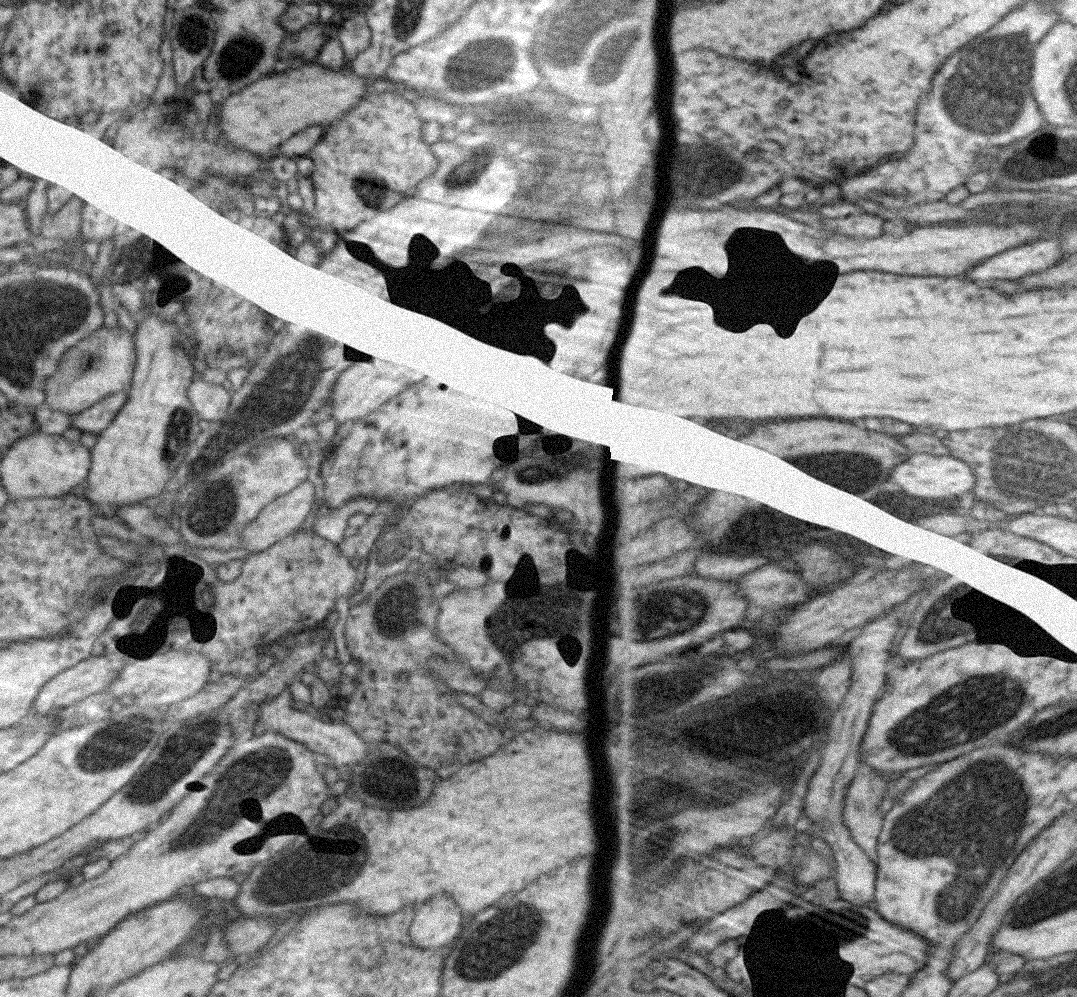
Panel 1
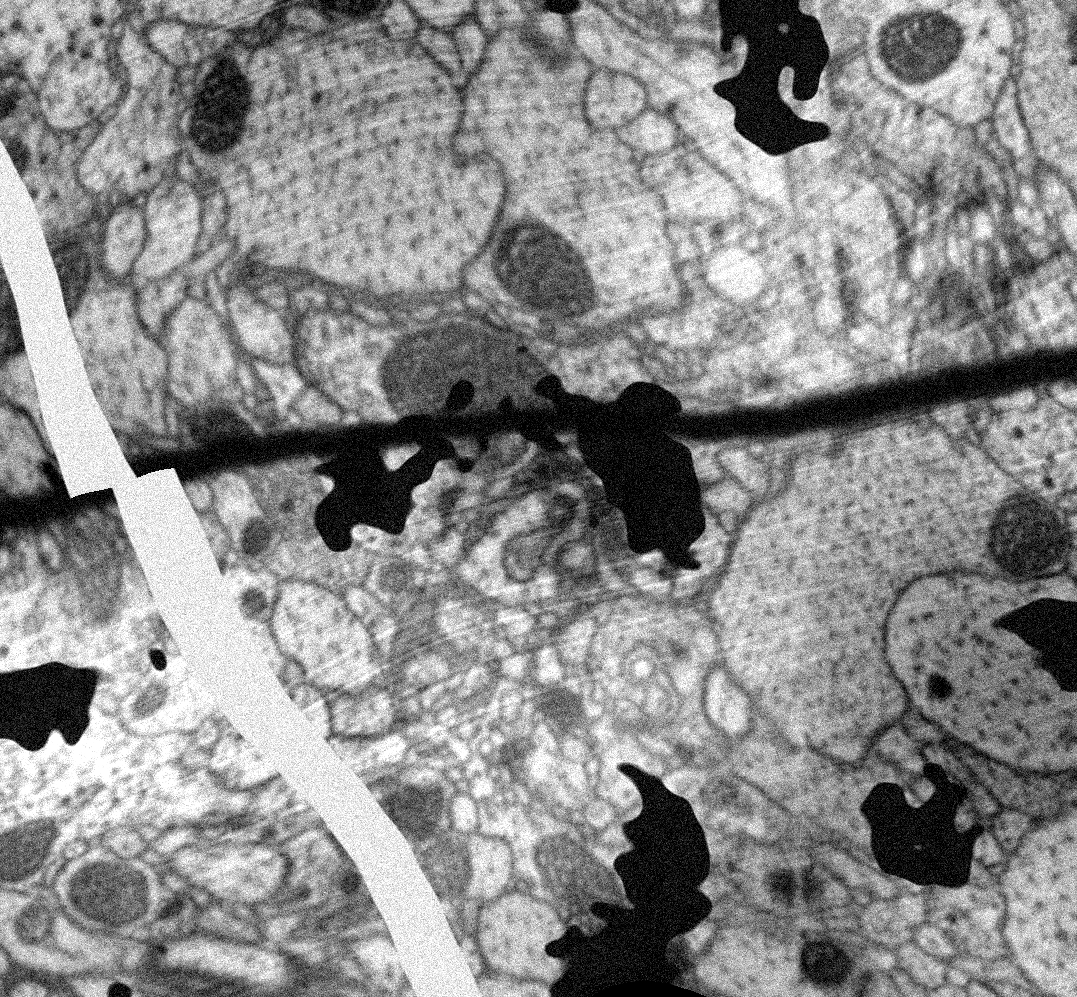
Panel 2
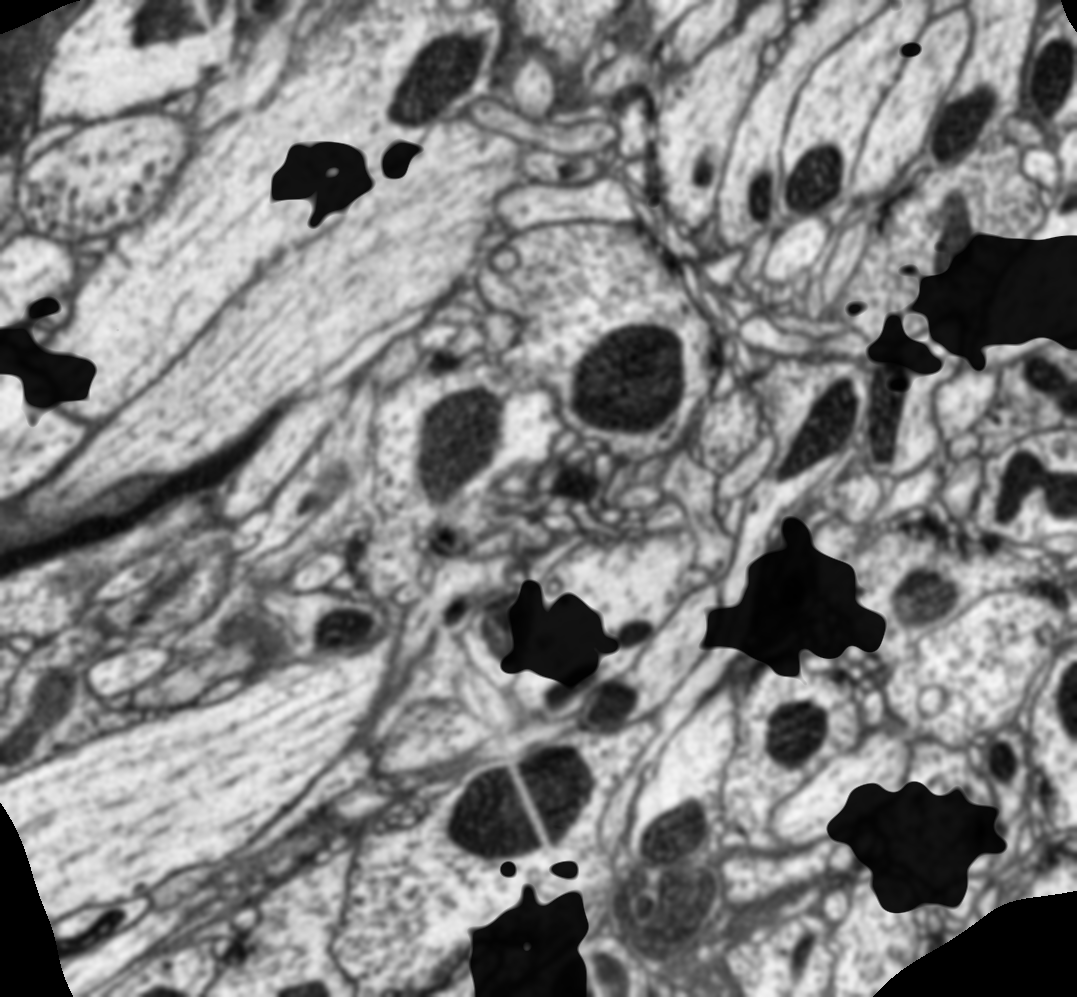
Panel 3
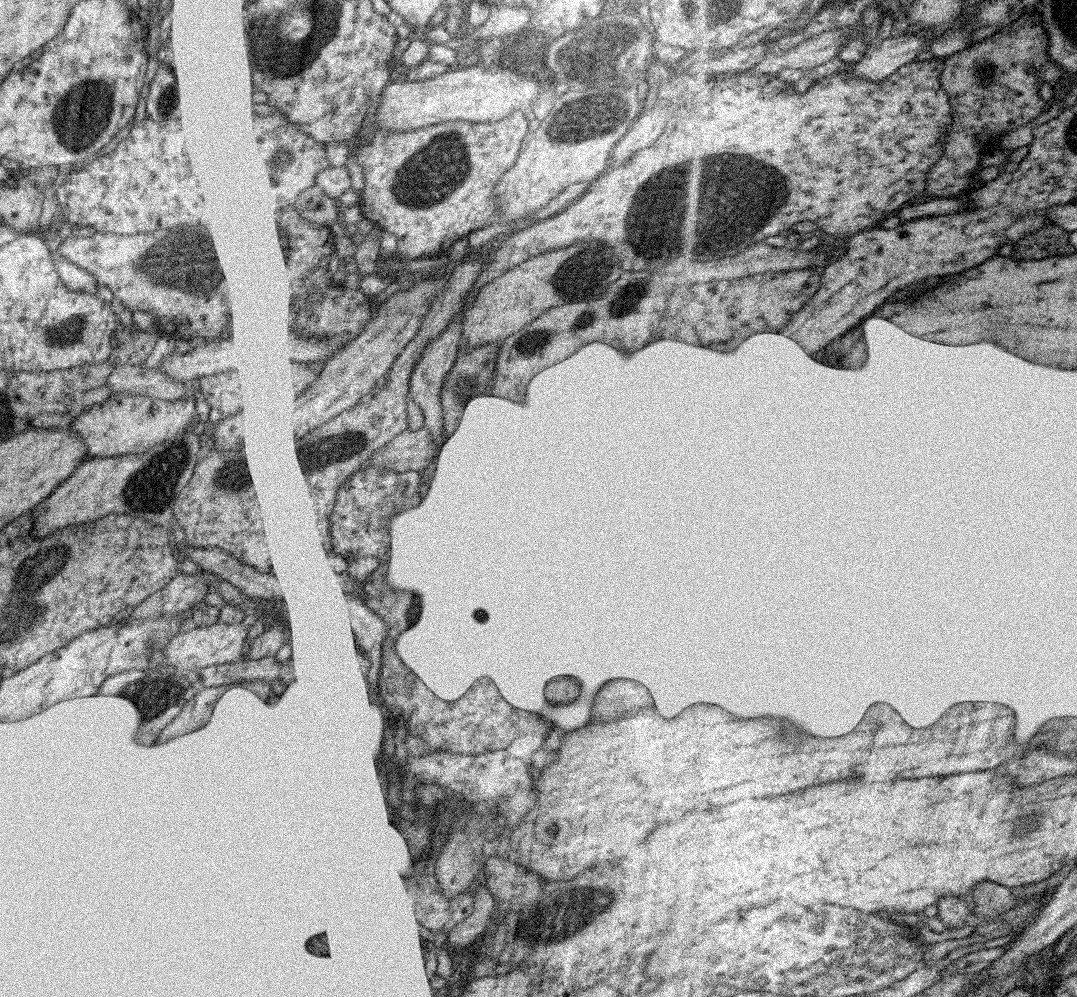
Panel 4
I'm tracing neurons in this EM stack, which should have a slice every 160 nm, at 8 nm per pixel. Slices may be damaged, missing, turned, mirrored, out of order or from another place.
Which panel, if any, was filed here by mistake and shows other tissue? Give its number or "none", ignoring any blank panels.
2

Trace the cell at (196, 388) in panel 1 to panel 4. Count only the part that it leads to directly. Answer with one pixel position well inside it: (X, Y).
(229, 392)

